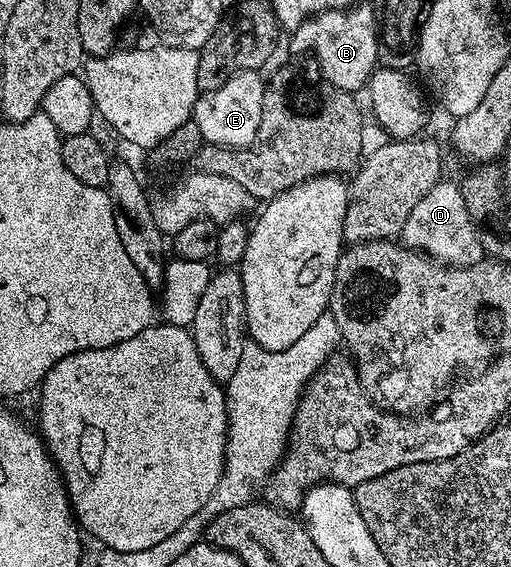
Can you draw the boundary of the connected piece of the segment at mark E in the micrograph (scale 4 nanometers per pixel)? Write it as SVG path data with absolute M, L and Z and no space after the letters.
M247 70L241 74L236 74L222 88L210 90L199 95L194 104L191 121L195 124L198 133L204 137L205 143L214 146L235 146L243 148L252 145L252 141L258 136L258 128L262 124L262 96L264 95L265 79L260 79L261 75L254 70Z

